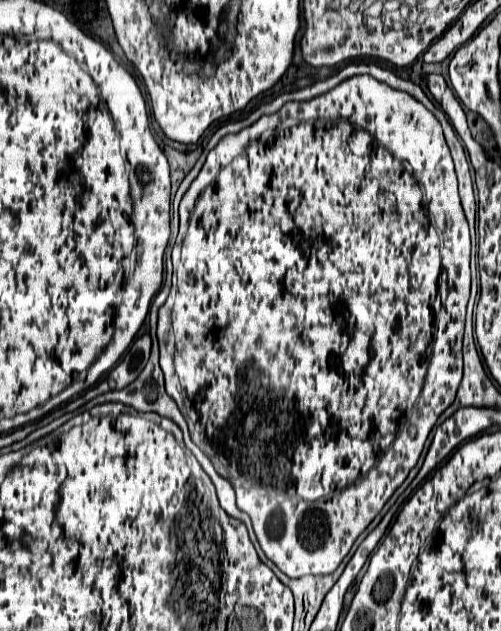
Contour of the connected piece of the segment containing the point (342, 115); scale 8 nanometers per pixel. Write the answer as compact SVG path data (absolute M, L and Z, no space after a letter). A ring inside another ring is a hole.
M370 75L350 77L350 79L342 81L340 85L336 85L332 91L328 91L328 93L316 97L316 99L302 101L302 103L296 103L296 101L286 103L274 115L264 115L254 125L250 125L240 132L234 133L234 135L225 136L209 152L204 167L200 169L198 177L194 179L194 183L191 183L179 204L179 232L172 249L171 259L174 271L172 285L164 306L159 309L157 322L160 367L162 367L164 379L166 379L166 393L184 411L184 417L186 417L188 427L190 427L192 441L208 455L208 459L212 461L218 475L222 475L224 479L228 479L232 483L232 487L236 491L236 505L238 505L240 511L246 511L250 515L254 533L256 533L258 543L260 543L262 551L266 553L266 557L290 579L300 579L304 575L328 575L328 573L336 571L336 567L342 563L346 553L352 549L356 537L372 523L372 519L382 511L384 503L404 483L410 469L418 463L418 459L422 455L422 449L424 449L424 443L426 443L432 427L436 425L438 417L452 405L452 401L456 397L456 391L458 391L458 385L462 381L462 343L471 288L470 231L462 205L460 205L454 163L452 163L450 149L444 141L440 121L420 101L416 101L408 93L386 87L384 83L376 81ZM250 389L260 389L260 395L258 393L252 395ZM410 427L414 427L414 431L416 431L414 437L410 437L410 433L408 433Z

